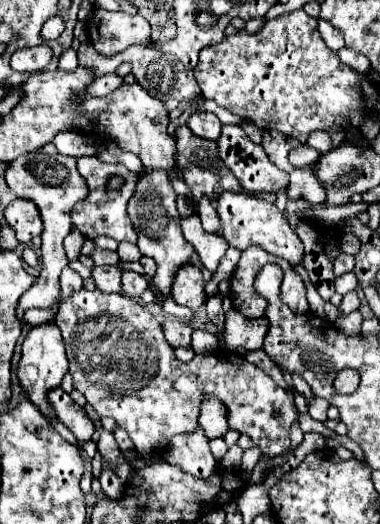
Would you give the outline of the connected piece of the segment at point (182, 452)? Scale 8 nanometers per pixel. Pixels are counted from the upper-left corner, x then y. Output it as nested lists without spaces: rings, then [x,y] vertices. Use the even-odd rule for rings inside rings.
[[[201,426],[193,434],[181,434],[173,438],[169,450],[165,450],[163,454],[163,460],[171,466],[181,468],[183,472],[205,480],[209,478],[209,474],[217,472],[217,460],[209,450],[209,440],[205,438]]]

